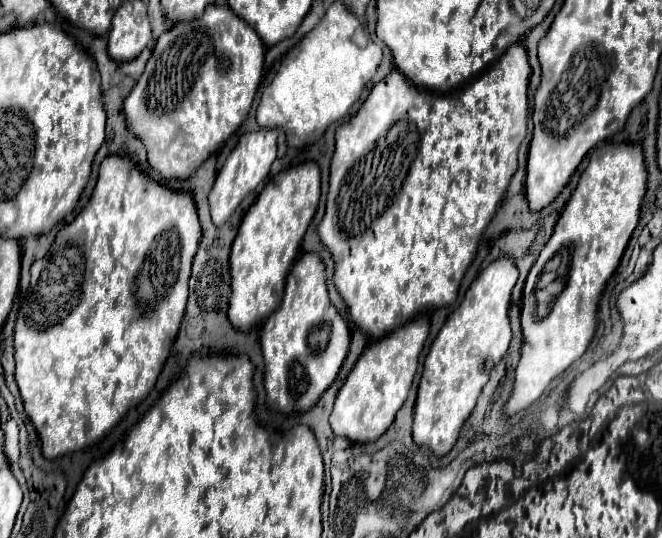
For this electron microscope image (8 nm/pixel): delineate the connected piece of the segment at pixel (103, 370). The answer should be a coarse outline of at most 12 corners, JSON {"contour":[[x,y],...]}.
{"contour":[[128,155],[34,263],[16,383],[54,459],[144,401],[192,193]]}

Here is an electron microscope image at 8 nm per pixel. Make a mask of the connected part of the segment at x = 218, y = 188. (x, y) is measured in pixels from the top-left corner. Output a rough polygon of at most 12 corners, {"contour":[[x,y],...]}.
{"contour":[[278,131],[244,133],[210,193],[214,225],[270,173]]}

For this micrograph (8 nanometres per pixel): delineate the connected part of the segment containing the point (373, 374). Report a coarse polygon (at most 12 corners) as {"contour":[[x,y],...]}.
{"contour":[[426,315],[366,347],[336,395],[330,425],[378,439],[408,397]]}

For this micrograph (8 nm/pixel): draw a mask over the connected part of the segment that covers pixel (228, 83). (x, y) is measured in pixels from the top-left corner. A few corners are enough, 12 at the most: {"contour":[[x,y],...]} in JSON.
{"contour":[[228,5],[162,33],[122,105],[164,179],[246,121],[264,43]]}

